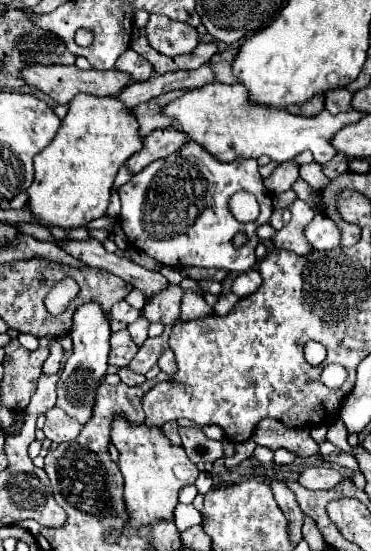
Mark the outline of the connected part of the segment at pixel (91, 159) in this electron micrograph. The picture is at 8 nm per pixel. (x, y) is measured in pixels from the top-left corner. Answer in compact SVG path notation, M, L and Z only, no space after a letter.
M77 95L69 103L69 113L61 121L61 127L55 139L35 155L35 181L29 187L29 201L27 209L31 211L35 223L43 227L61 227L61 229L75 229L85 227L89 221L103 217L109 205L111 187L119 167L141 149L141 137L137 133L137 123L131 111L123 107L121 101L115 97L91 97L91 95Z

